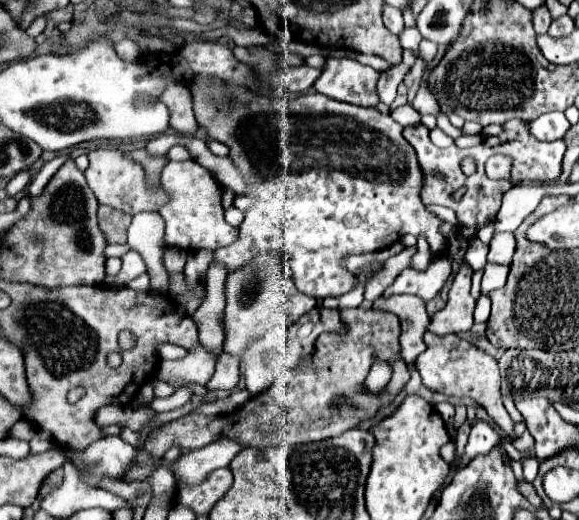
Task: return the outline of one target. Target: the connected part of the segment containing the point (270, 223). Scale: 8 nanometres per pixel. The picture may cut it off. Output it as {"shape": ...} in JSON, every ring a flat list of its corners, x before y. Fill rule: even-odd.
{"shape":[[205,79,203,83,201,81,193,81,189,85,191,89,191,95,193,95,193,111,195,111,195,117,197,117,197,123,201,127,207,129,207,133,215,139,215,141,221,141,229,147,229,159,233,161,233,165,243,173,243,179,247,185,253,185,253,199,255,203,245,211,245,219,243,223,239,225,239,239,229,245,229,247,223,247,223,249,217,249,213,253,213,263,219,263,227,269,227,273,235,273,235,269,243,269,243,265,251,263,251,259,259,253,273,253,277,257,285,257,287,263,289,263,289,275,293,277,293,283,295,287,305,293,305,295,311,295,315,299,325,299,325,297,339,297,343,293,347,293,353,285,355,285,355,277,343,267,343,259,351,257,351,255,365,255,365,253,375,253,383,247,389,247,393,245,395,241,399,241,405,233,411,233,411,235,419,235,423,233,429,241,429,247,431,251,441,251,445,249,445,237,439,235,439,227,445,223,443,219,439,219,435,213,427,211,427,207,421,203,419,195,421,195,421,189,423,189,423,169,419,169,419,161,415,157,415,149,411,149,409,141,401,135,403,127,399,123,395,123,389,115,381,115,377,109,363,109,359,105,347,105,343,101,335,101,327,95,321,95,321,93,307,93,307,95,301,95,297,99,279,99,279,97,261,97,261,95,255,95,251,93,249,89,245,87,233,87,229,89,231,95,227,99,227,103,219,105,215,103,209,95,207,95,207,89,209,87,215,87,219,85,219,81,215,79]]}

